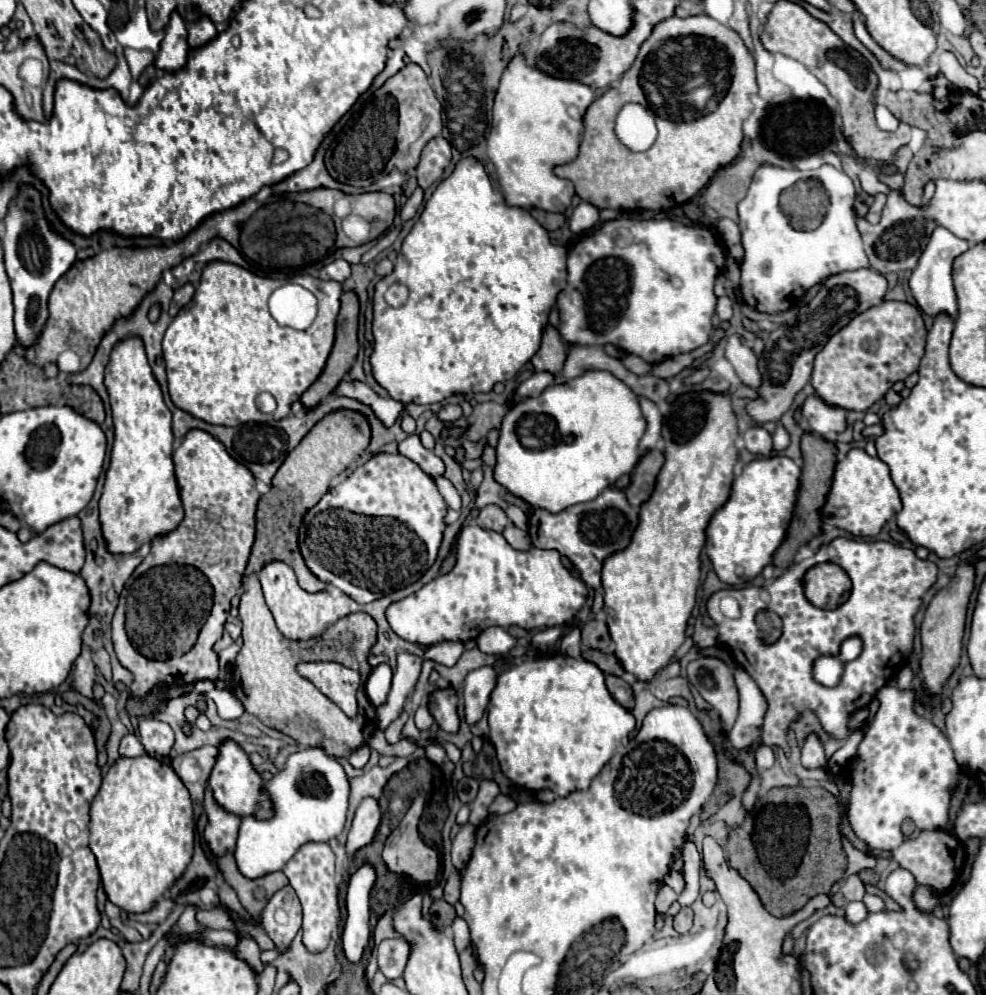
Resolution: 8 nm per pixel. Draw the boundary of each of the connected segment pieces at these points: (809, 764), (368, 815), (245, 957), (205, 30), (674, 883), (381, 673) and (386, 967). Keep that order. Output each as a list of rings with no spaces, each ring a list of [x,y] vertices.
[[[811,734],[805,740],[805,746],[801,750],[801,762],[803,762],[805,768],[825,768],[827,766],[823,746],[821,746],[821,742],[819,742],[819,738],[815,734]]]
[[[371,796],[363,798],[363,802],[359,804],[359,808],[355,812],[353,826],[351,826],[349,836],[347,836],[347,852],[349,854],[355,854],[361,846],[367,846],[373,840],[375,830],[379,826],[379,820],[381,820],[379,802]]]
[[[239,938],[237,946],[233,950],[235,950],[237,958],[247,962],[255,974],[261,974],[261,970],[263,970],[263,962],[259,958],[261,950],[259,950],[259,946],[257,946],[257,942],[253,938]]]
[[[203,16],[203,18],[199,18],[195,24],[189,26],[189,44],[191,44],[193,48],[207,44],[207,42],[213,40],[215,36],[217,36],[217,28],[215,28],[215,24],[211,22],[209,16]]]
[[[671,870],[671,872],[665,876],[665,884],[667,884],[667,886],[671,886],[677,894],[681,894],[681,892],[683,892],[683,888],[685,888],[683,874],[681,874],[681,872],[677,872],[677,870]]]
[[[379,664],[377,668],[371,670],[367,682],[365,682],[365,692],[367,698],[371,700],[373,706],[380,706],[385,703],[387,694],[391,690],[393,670],[389,664]]]
[[[395,938],[395,940],[383,940],[377,946],[377,962],[379,962],[379,970],[389,978],[399,978],[405,970],[409,958],[409,944],[405,944],[405,940]]]

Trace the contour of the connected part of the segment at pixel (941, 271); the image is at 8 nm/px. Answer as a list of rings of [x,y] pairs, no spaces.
[[[937,226],[933,230],[931,240],[929,240],[923,256],[919,258],[917,268],[913,270],[913,274],[909,278],[909,286],[913,290],[913,296],[919,304],[919,308],[923,312],[927,312],[929,316],[937,316],[939,312],[947,312],[953,318],[957,316],[957,300],[955,300],[955,288],[953,288],[953,278],[951,278],[951,264],[967,248],[969,248],[969,242],[953,236],[947,228]]]

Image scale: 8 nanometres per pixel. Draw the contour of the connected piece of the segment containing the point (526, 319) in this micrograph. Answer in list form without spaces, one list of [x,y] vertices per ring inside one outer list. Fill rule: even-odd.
[[[477,158],[459,160],[455,170],[445,180],[439,182],[439,186],[435,188],[431,198],[425,202],[423,214],[413,224],[411,232],[405,236],[401,252],[399,252],[397,262],[395,262],[395,270],[389,276],[381,278],[375,286],[375,296],[373,296],[373,336],[375,336],[375,344],[373,344],[373,354],[371,354],[371,368],[373,368],[375,380],[389,392],[389,396],[393,400],[399,400],[399,402],[405,402],[405,404],[407,402],[435,404],[435,402],[441,402],[441,400],[445,400],[453,394],[491,392],[497,382],[505,382],[505,380],[513,378],[525,366],[525,362],[531,360],[533,352],[537,352],[537,344],[541,344],[541,328],[545,328],[545,324],[549,320],[549,310],[553,308],[557,294],[565,288],[565,280],[567,280],[565,260],[567,260],[567,248],[561,246],[561,244],[551,244],[547,230],[525,208],[509,206],[505,202],[503,194],[493,188],[483,164]],[[391,284],[403,284],[403,286],[409,288],[409,298],[399,308],[389,306],[383,298],[385,290]]]

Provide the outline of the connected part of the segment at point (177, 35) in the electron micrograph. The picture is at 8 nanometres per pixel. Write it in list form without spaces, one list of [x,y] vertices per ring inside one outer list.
[[[173,12],[165,28],[165,38],[161,42],[161,50],[159,50],[159,58],[155,60],[155,66],[167,72],[175,72],[177,68],[185,66],[187,54],[189,54],[189,44],[187,44],[185,20],[179,16],[179,12]]]

